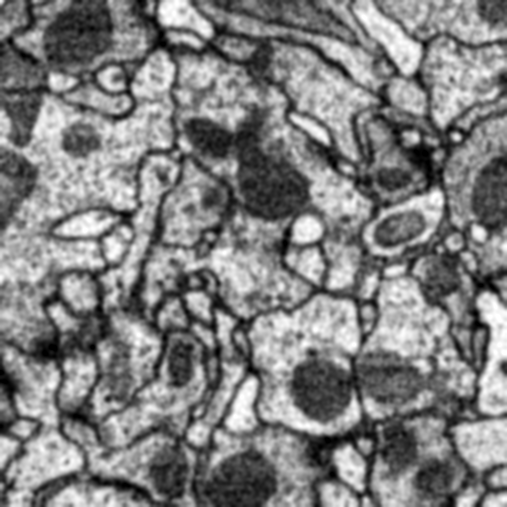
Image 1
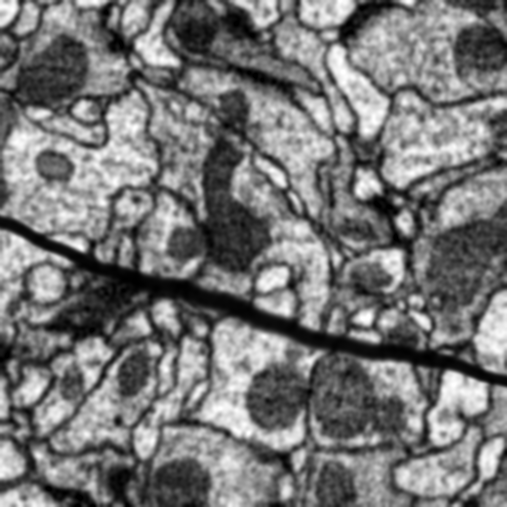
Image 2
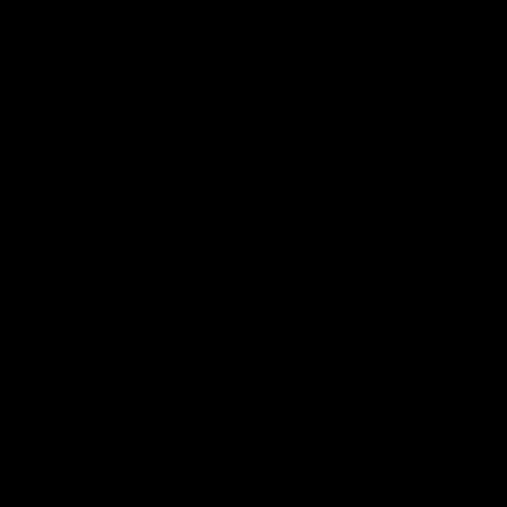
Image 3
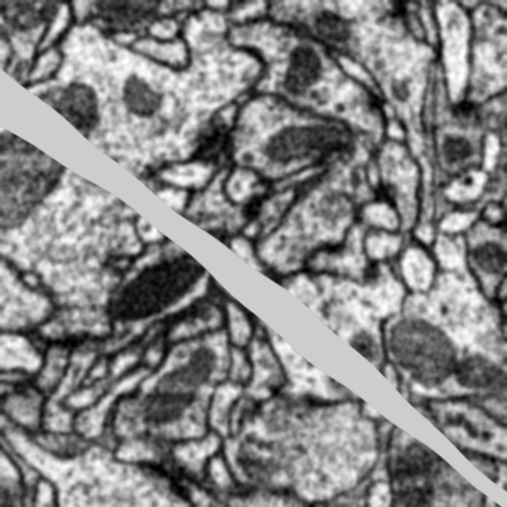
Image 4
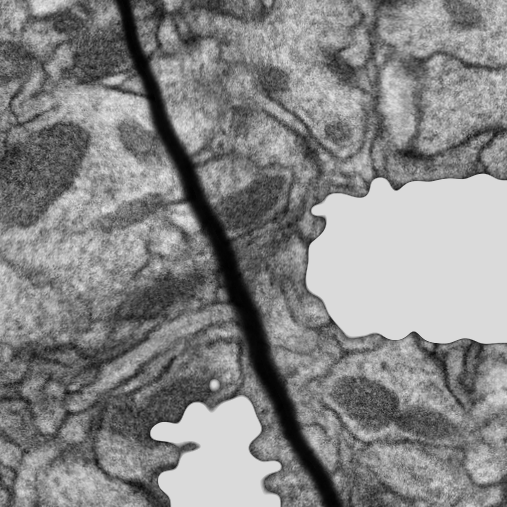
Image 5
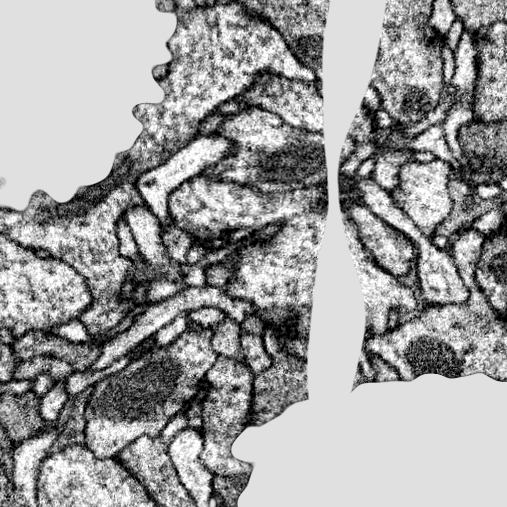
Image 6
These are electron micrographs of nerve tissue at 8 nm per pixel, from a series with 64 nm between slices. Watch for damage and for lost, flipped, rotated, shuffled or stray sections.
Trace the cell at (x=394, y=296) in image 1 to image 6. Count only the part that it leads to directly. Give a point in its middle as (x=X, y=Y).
(x=460, y=353)

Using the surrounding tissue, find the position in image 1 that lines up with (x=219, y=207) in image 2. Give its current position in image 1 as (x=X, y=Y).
(x=251, y=163)

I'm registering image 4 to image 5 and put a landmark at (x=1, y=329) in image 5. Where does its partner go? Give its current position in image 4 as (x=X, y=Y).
(x=12, y=320)

